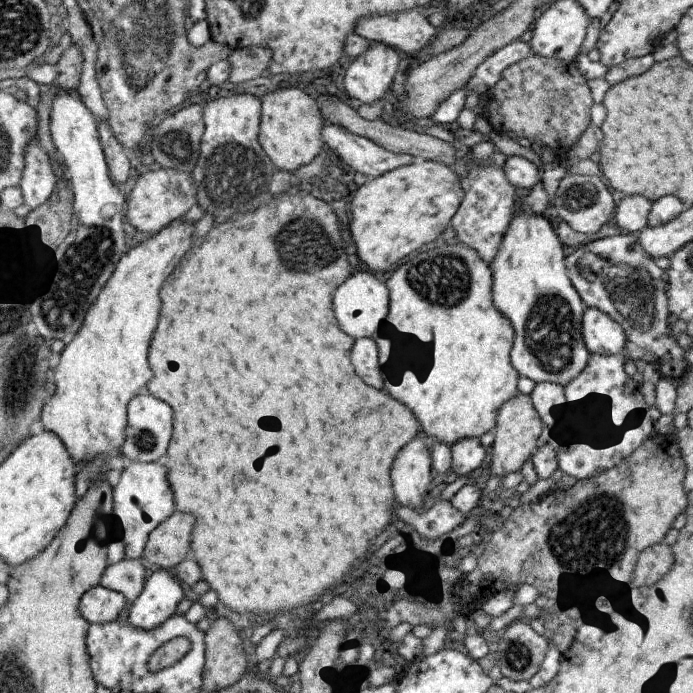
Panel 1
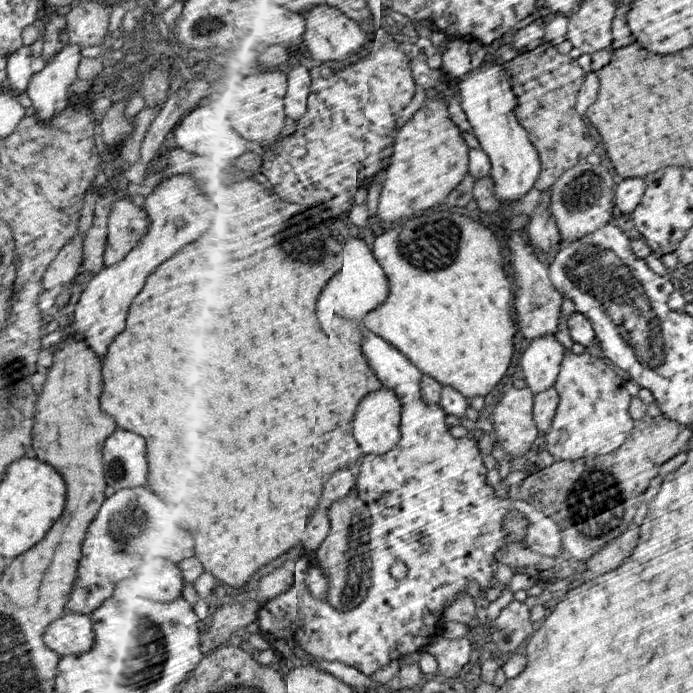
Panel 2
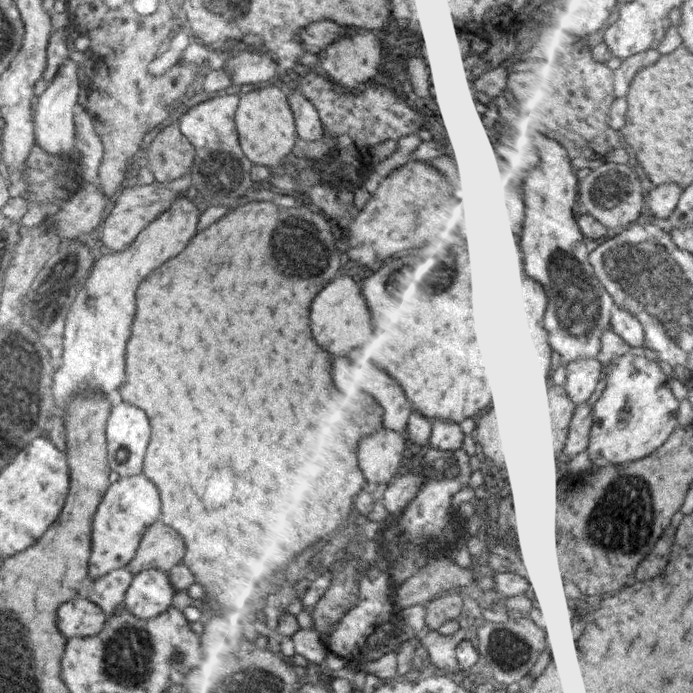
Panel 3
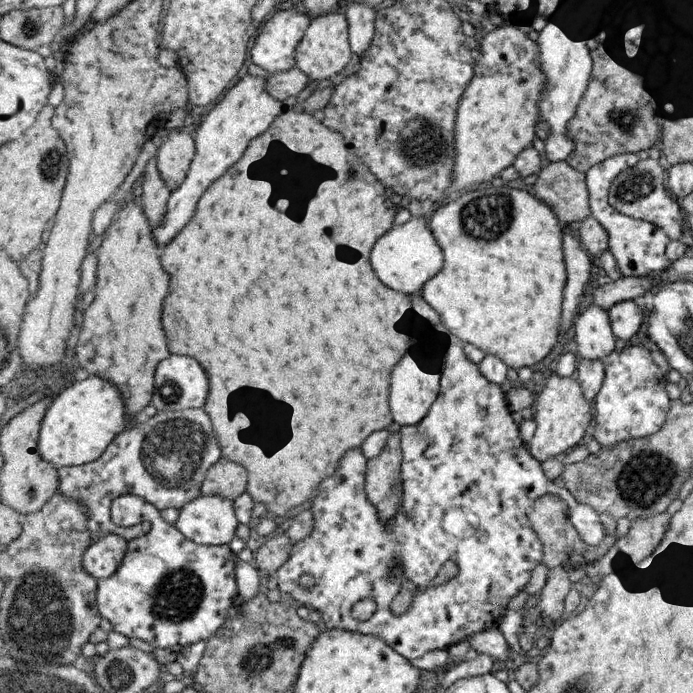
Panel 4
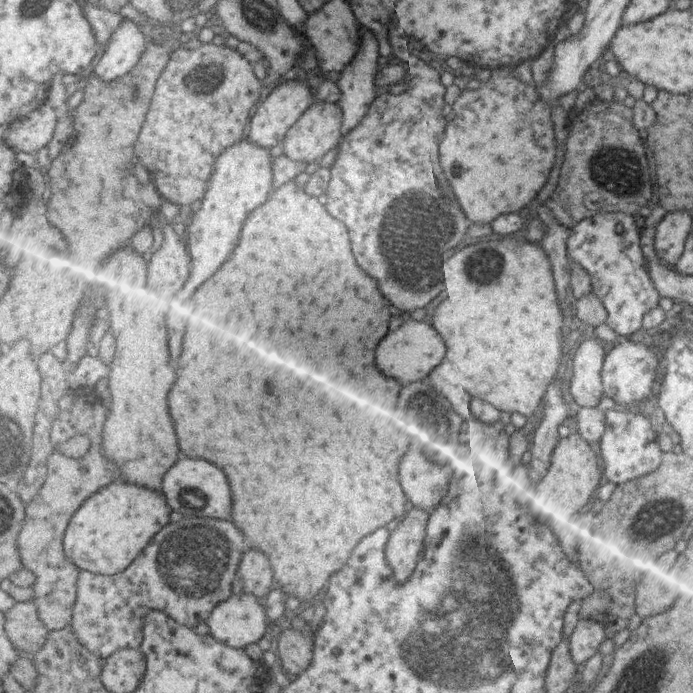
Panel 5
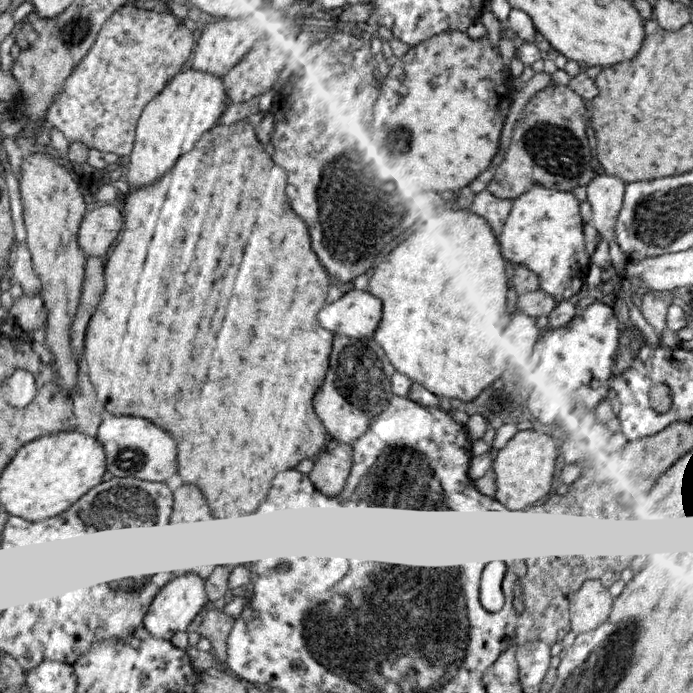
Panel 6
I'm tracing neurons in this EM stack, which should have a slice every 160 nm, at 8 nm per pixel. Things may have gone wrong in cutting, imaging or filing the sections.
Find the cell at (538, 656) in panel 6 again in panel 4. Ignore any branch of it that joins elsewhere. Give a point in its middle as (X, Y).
(558, 585)

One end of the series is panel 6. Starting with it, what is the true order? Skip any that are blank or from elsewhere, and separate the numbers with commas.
6, 5, 4, 2, 3, 1

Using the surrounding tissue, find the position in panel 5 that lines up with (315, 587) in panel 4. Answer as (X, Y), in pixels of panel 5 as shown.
(336, 689)

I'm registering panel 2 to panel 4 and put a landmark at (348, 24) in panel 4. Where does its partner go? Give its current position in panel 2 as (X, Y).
(288, 76)

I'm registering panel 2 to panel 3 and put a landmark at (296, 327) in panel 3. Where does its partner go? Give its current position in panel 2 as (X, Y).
(301, 323)

